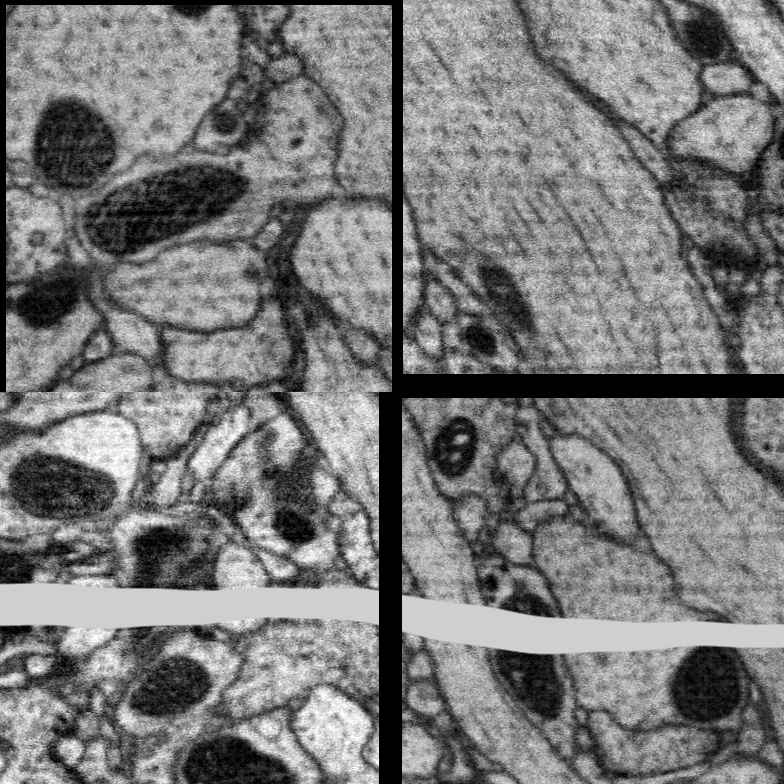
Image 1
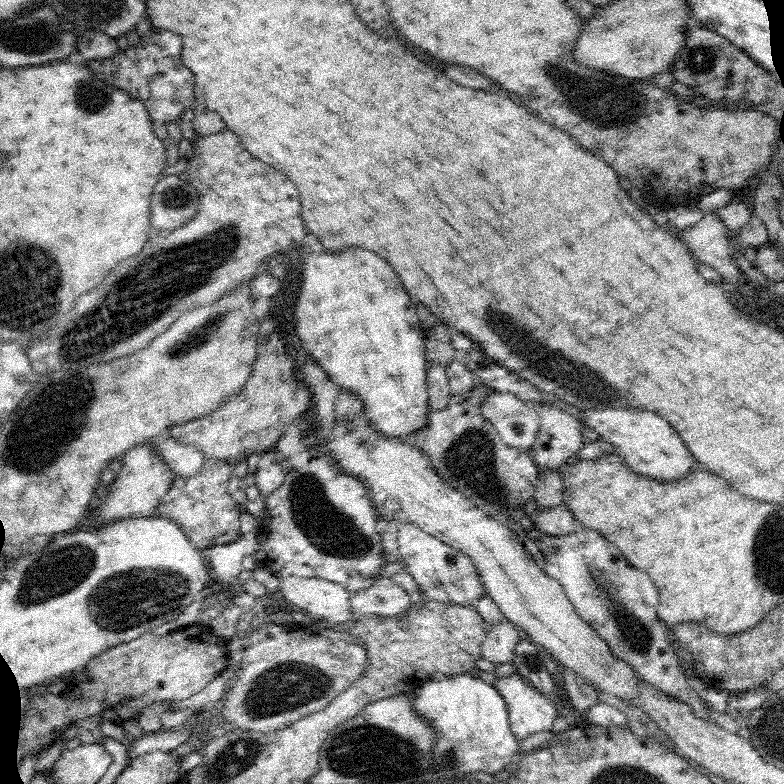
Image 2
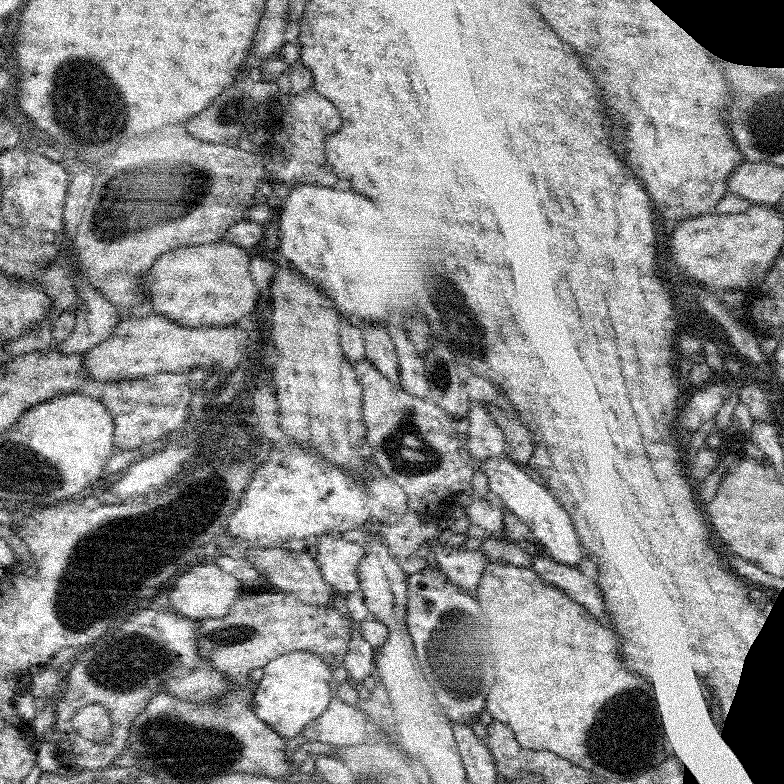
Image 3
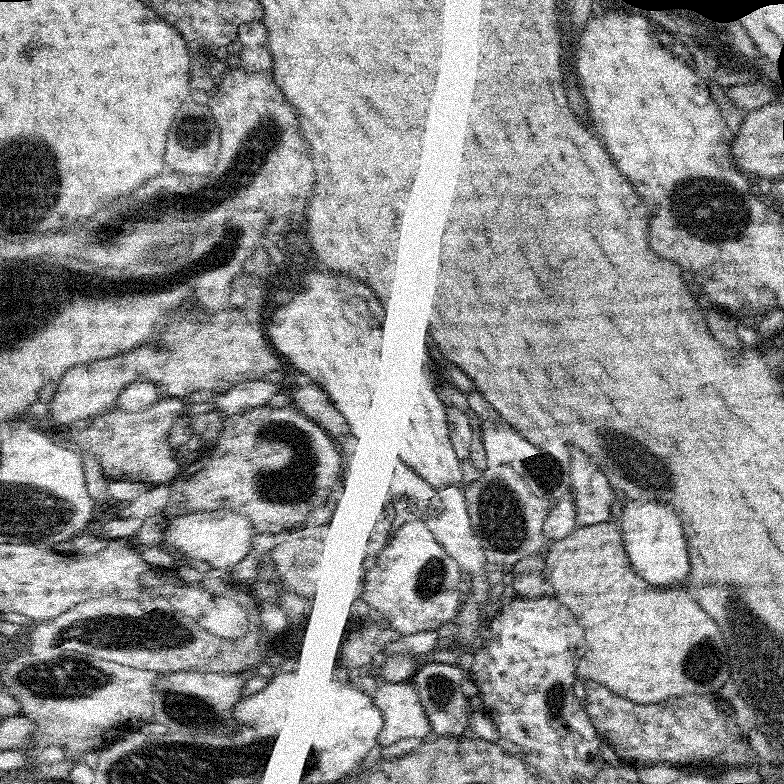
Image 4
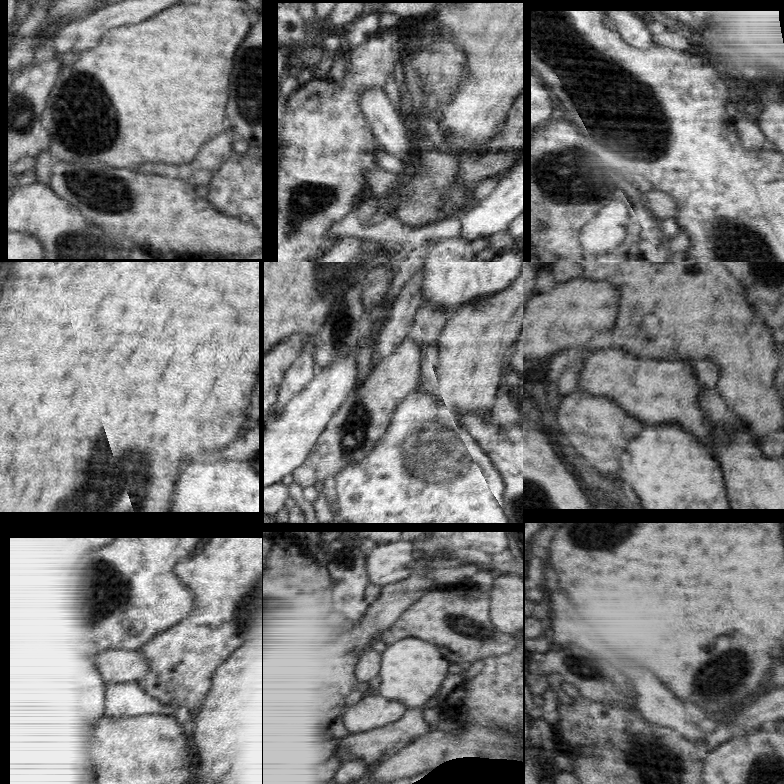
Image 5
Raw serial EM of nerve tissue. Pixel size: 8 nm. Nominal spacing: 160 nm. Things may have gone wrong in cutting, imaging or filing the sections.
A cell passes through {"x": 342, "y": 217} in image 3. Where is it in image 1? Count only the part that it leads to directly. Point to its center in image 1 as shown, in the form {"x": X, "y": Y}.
{"x": 353, "y": 255}

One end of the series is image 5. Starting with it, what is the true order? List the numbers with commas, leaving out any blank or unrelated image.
5, 3, 1, 2, 4

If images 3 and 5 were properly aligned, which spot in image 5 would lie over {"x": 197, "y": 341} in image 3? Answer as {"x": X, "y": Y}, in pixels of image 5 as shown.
{"x": 570, "y": 368}

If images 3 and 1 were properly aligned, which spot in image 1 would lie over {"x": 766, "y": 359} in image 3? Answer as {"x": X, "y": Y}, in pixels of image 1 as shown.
{"x": 760, "y": 248}

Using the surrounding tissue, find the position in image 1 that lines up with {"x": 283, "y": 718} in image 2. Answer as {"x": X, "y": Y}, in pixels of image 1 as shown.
{"x": 145, "y": 709}

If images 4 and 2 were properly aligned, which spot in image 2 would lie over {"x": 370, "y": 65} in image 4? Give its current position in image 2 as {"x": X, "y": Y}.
{"x": 297, "y": 90}

